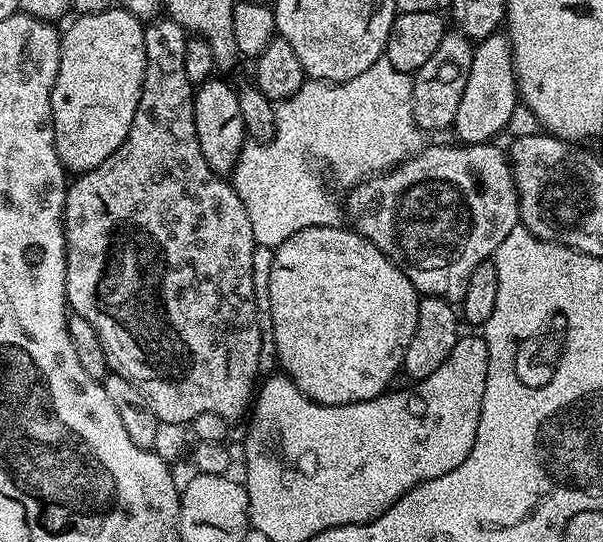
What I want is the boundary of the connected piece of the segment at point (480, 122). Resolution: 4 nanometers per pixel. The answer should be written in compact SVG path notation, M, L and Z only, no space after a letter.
M495 33L487 39L477 40L468 85L464 85L464 97L460 97L452 128L453 134L458 134L457 142L462 145L491 142L495 138L493 135L507 130L514 107L519 103L518 82L514 76L514 49L509 38Z

